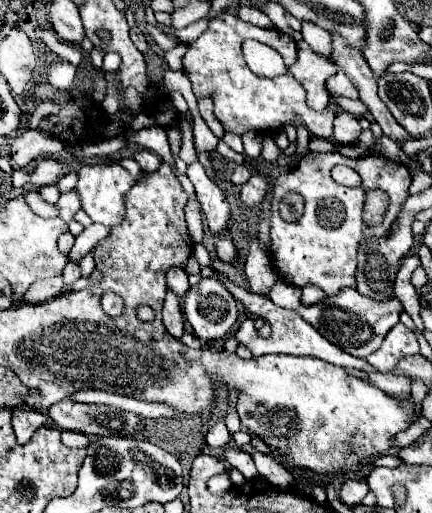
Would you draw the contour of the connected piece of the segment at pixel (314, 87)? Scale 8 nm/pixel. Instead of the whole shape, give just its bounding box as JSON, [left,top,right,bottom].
[288,32,338,111]

